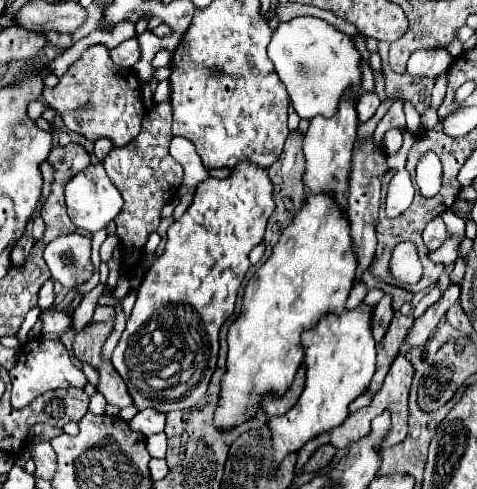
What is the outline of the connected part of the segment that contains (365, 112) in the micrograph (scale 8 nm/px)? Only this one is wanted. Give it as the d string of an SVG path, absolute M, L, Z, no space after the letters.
M376 91L362 93L362 95L360 95L360 99L358 99L358 105L356 105L358 119L360 119L362 123L364 123L364 121L368 121L368 119L376 113L378 105L380 105L380 97L378 97L378 93L376 93Z

